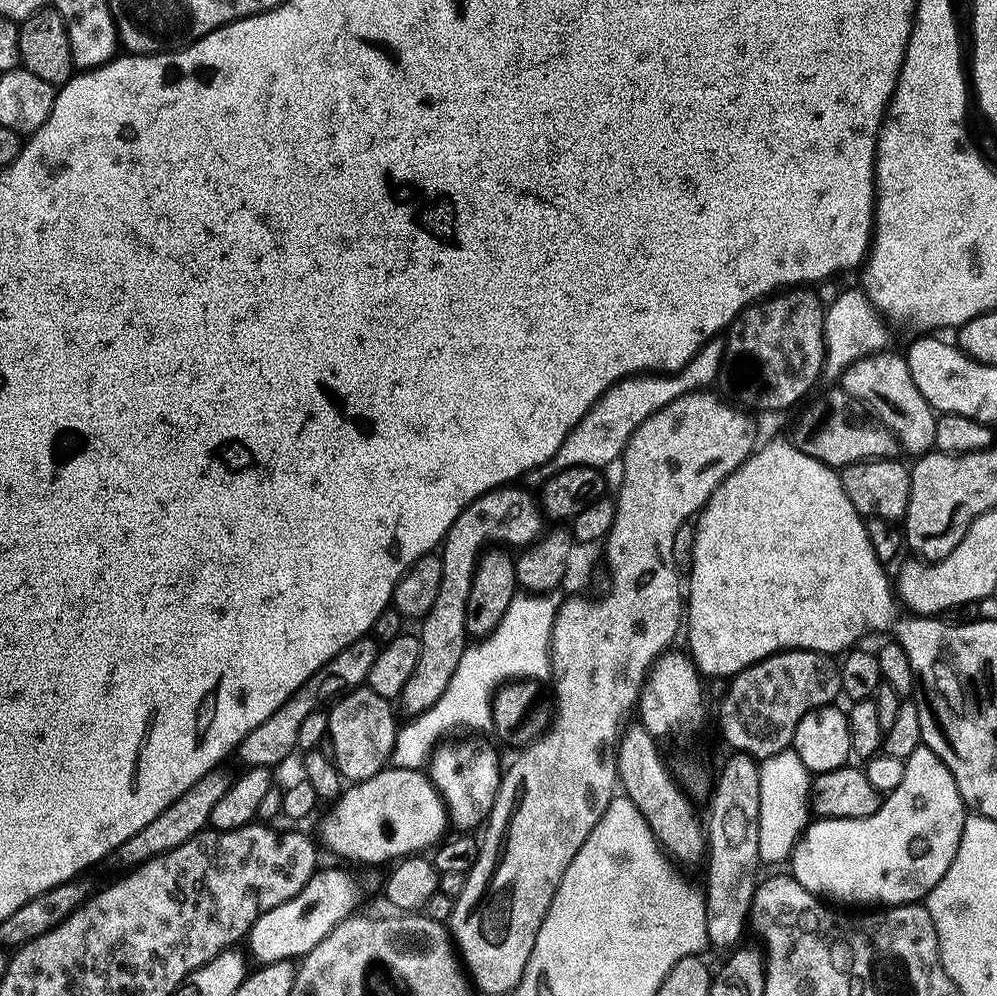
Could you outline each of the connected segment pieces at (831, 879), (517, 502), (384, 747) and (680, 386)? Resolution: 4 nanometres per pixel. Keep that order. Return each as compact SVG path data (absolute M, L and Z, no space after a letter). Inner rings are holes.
M922 746L914 750L914 754L910 754L906 761L906 778L902 778L902 786L887 793L878 814L861 820L817 819L809 823L804 835L796 843L796 849L792 851L790 872L799 884L810 890L810 894L840 906L876 904L872 906L901 908L904 904L918 904L927 901L938 882L946 878L958 854L964 823L969 815L954 774L950 774L950 770L944 765L942 758L934 754L934 750Z
M505 486L486 493L454 522L442 545L442 590L438 602L434 602L434 610L422 621L424 632L419 633L422 658L418 658L418 670L414 670L414 678L406 682L406 690L398 701L402 712L404 707L405 717L415 718L435 706L442 694L446 694L450 682L454 682L454 674L458 674L458 662L462 662L464 651L470 646L466 606L470 602L476 565L486 549L489 546L503 546L508 550L530 548L545 535L544 524L546 517L539 499L524 486Z
M367 686L335 701L334 707L328 712L328 735L334 742L336 769L340 771L341 777L345 781L352 784L361 784L370 778L374 778L379 772L384 771L392 764L392 756L396 753L396 738L398 735L395 711L397 712L397 709L394 707L393 701L374 694L374 690Z
M717 338L704 347L682 372L671 374L645 374L632 376L629 380L618 382L610 389L602 399L590 410L586 418L572 431L570 438L558 450L551 464L543 464L535 468L526 477L526 484L529 489L536 490L543 485L545 480L554 478L559 472L565 472L571 468L599 468L608 470L612 463L623 457L630 438L658 410L666 410L670 402L678 402L678 398L688 396L691 392L702 392L713 387L719 376L722 376L722 369L725 367L725 341Z

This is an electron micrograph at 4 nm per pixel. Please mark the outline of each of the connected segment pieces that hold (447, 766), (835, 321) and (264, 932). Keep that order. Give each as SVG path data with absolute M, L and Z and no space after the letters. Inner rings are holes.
M441 746L432 754L430 779L448 807L453 829L468 834L485 823L494 810L502 779L500 756L492 748L447 748Z
M863 290L844 292L827 309L825 318L825 368L823 379L839 381L854 362L867 356L877 356L879 352L889 351L892 336L888 333L889 321L881 316L872 305L872 299Z
M332 868L329 872L317 871L316 877L290 902L262 914L248 933L247 951L257 965L277 964L283 960L303 961L342 921L357 915L360 890L344 872Z

